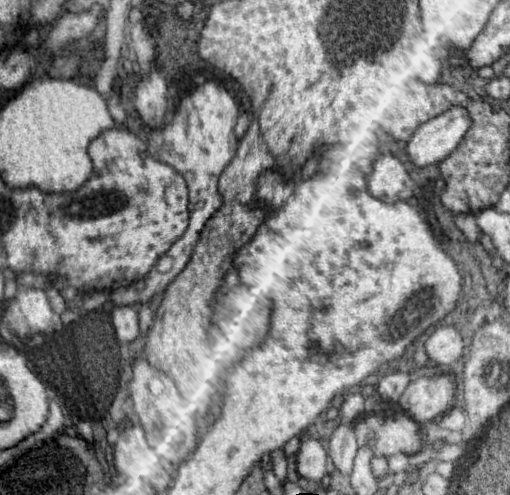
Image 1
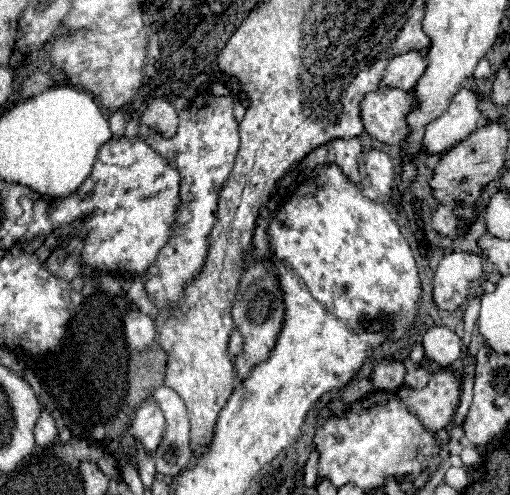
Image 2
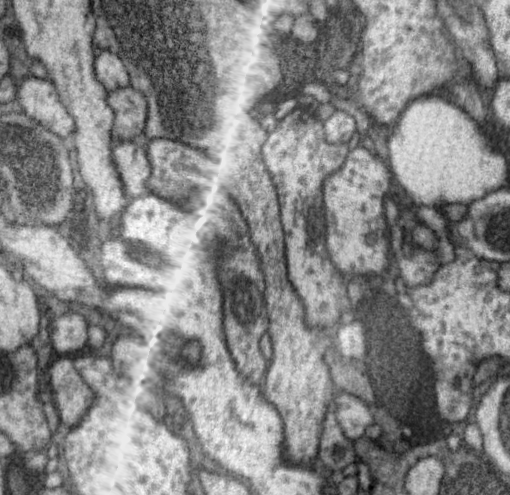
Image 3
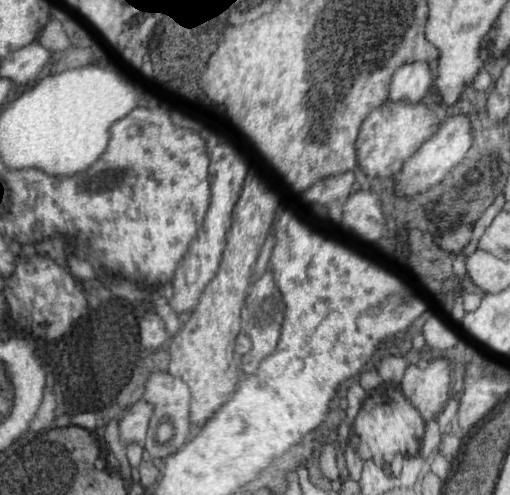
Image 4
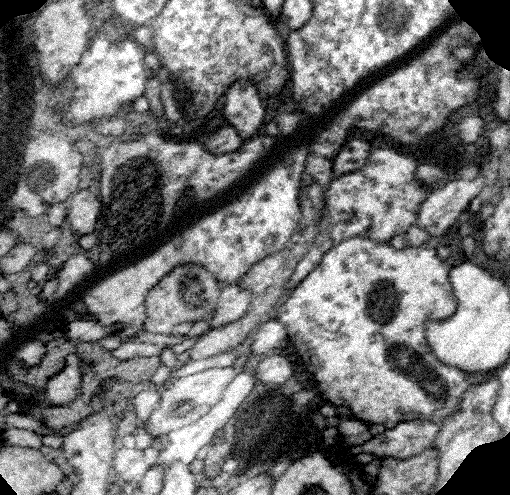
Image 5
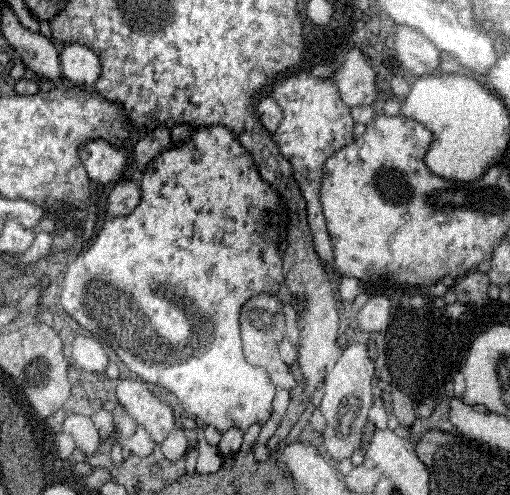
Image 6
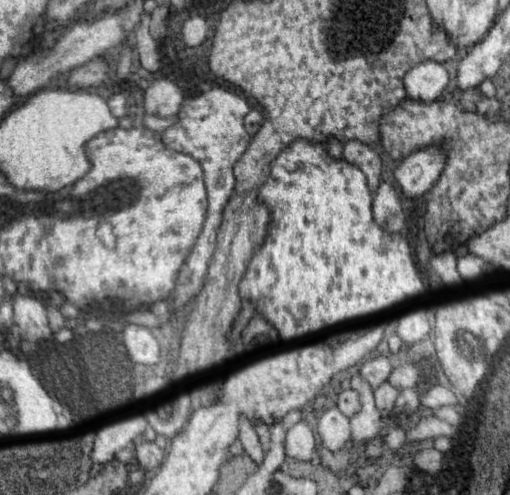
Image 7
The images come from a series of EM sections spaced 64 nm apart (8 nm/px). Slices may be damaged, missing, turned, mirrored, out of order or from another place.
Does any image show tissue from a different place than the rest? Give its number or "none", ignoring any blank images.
none

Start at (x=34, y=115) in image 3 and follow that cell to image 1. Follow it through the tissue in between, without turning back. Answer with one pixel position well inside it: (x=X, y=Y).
(x=436, y=139)

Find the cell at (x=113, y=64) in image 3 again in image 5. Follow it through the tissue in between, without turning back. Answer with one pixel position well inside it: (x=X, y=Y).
(x=296, y=9)

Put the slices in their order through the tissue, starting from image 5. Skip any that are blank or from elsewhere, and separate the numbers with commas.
5, 6, 7, 1, 4, 2, 3

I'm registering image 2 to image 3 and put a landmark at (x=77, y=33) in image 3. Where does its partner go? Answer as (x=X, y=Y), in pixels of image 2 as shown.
(x=441, y=34)

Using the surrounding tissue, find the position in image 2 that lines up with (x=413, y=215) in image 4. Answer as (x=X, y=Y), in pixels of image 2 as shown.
(x=419, y=184)

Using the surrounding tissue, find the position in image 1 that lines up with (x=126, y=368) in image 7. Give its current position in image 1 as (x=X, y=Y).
(x=111, y=346)

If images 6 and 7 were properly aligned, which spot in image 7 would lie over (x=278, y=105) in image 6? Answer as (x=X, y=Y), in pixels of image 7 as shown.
(x=242, y=114)

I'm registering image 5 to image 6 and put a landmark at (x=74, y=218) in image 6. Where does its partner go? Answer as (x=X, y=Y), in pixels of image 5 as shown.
(x=179, y=110)

